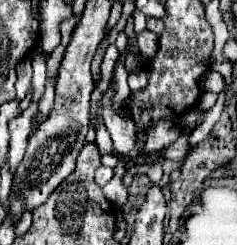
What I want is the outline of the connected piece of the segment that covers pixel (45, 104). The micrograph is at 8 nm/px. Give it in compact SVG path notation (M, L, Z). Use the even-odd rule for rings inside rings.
M48 77L48 79L46 79L44 95L42 95L40 101L38 101L38 117L34 117L36 123L32 123L30 135L38 129L38 125L40 125L44 119L48 119L48 115L50 115L50 111L52 111L52 105L54 105L54 87L56 87L56 77Z

